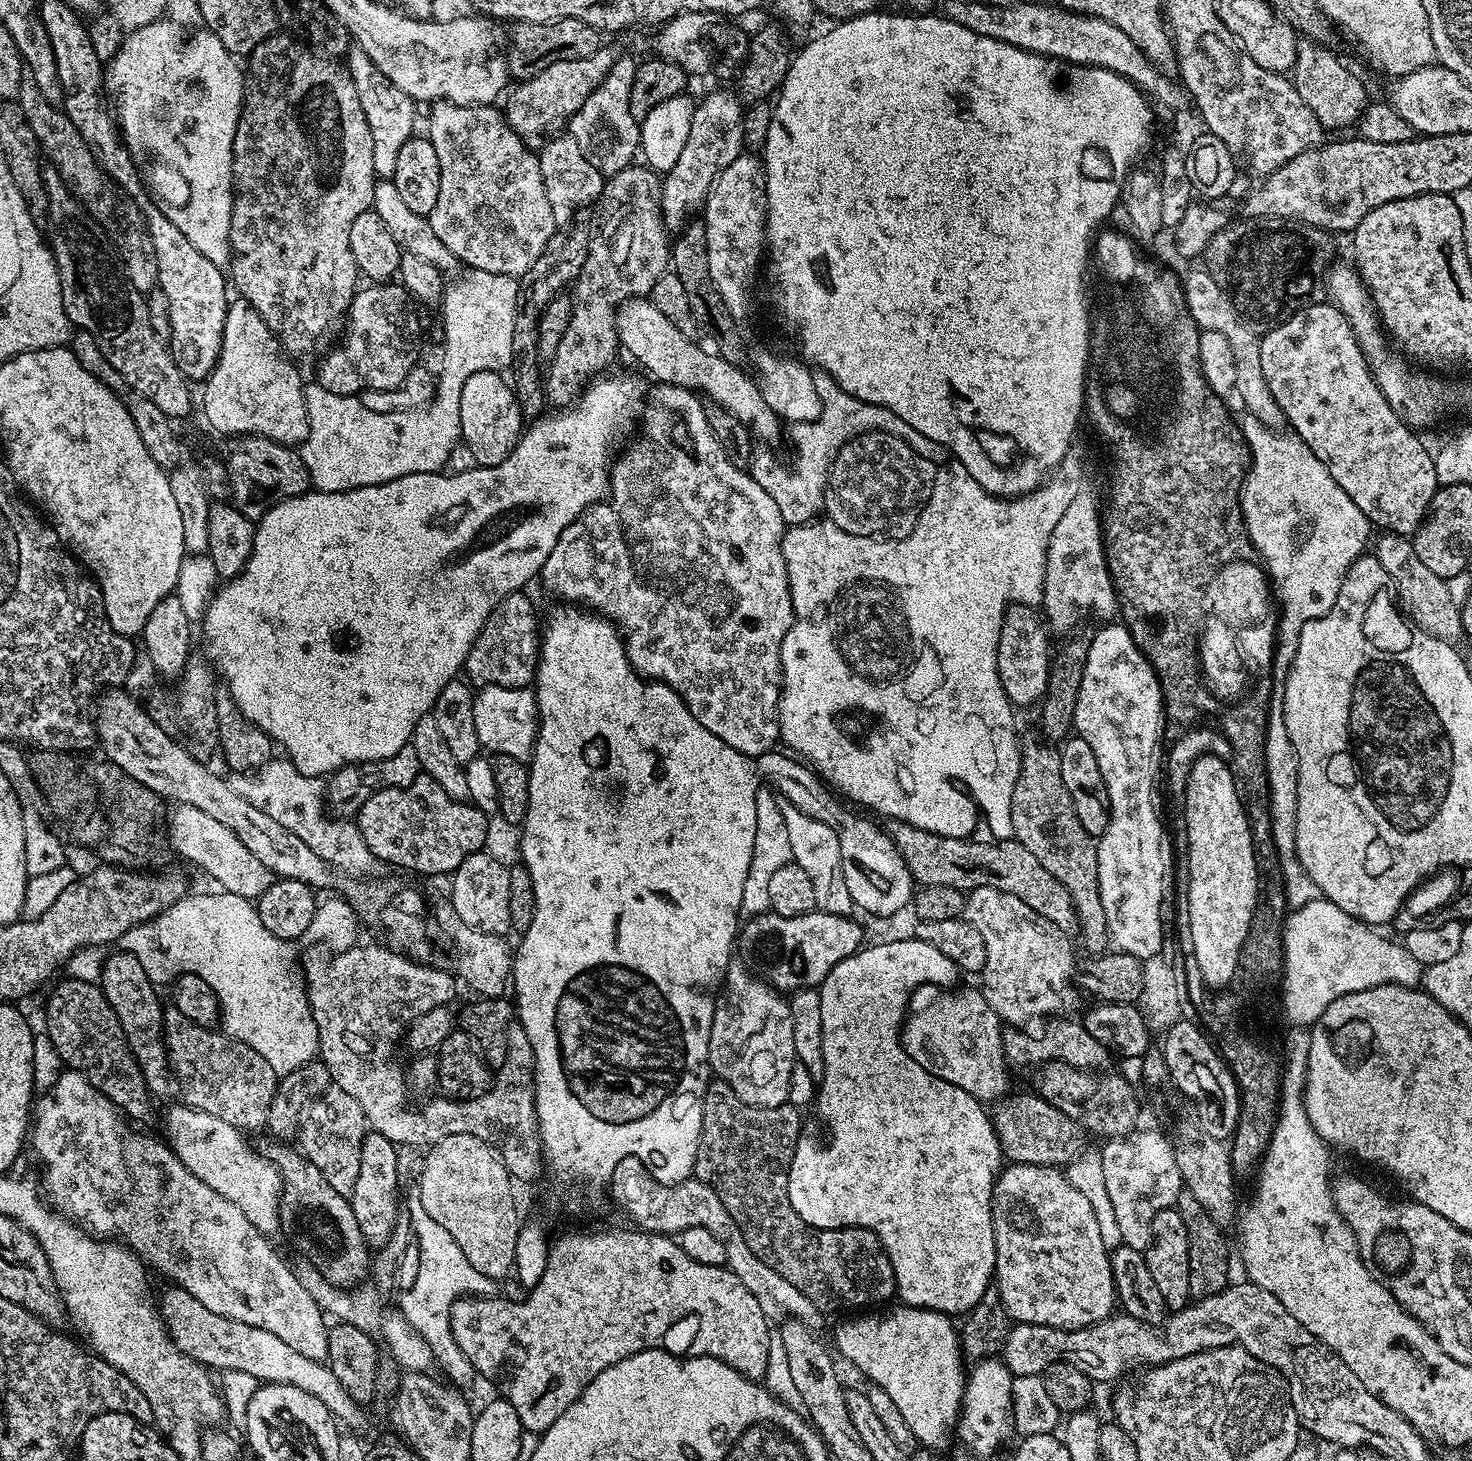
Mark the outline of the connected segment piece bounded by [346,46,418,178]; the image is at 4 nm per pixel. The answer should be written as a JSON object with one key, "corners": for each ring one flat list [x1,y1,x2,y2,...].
{"corners":[[349,47,346,53,346,67,352,76,354,90,358,90,358,102,362,102,362,114,366,114,366,126,370,126,370,138,374,138,374,170,377,177,390,178,394,166,398,166,398,152,414,135,417,101,411,100,360,48]]}

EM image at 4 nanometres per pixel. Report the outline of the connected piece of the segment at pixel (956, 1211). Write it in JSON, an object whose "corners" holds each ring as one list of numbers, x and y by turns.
{"corners":[[915,938,909,940,888,940,885,944,876,944,873,948,861,947,860,951,848,956,820,983,820,997,822,998,822,1058,824,1059,824,1076,818,1082,814,1109,816,1116,822,1123,828,1124,828,1132,832,1137,823,1144,814,1133,805,1131,798,1138,794,1158,790,1162,788,1171,788,1197,790,1206,798,1218,807,1224,813,1223,812,1216,832,1216,830,1220,833,1228,865,1228,870,1230,882,1242,884,1253,890,1258,896,1291,899,1299,905,1305,914,1308,928,1308,932,1312,961,1312,967,1314,982,1298,982,1294,993,1283,996,1271,996,1243,994,1242,994,1226,992,1225,992,1187,1002,1167,1002,1153,1000,1139,996,1137,996,1127,992,1125,992,1118,981,1101,975,1100,966,1090,954,1086,945,1080,931,1076,914,1058,906,1054,902,1043,902,1025,910,1007,908,999,912,991,919,984,941,984,941,989,948,990,958,977,958,969,942,950,930,946,930,942,922,942]]}

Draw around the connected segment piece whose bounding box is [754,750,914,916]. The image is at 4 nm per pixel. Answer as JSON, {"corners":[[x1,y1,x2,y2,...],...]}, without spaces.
{"corners":[[780,750,763,752,754,760,757,773,765,785,775,790,780,800,790,802,790,806,798,806,802,814,810,814,810,818,818,818,818,822,826,822,826,826,838,834,838,847,842,849,842,874,853,905,872,916,892,916,903,908,905,911,912,902,914,881,887,831,881,825,879,828,840,808,841,801,833,795,829,785,803,759,787,755,783,756]]}

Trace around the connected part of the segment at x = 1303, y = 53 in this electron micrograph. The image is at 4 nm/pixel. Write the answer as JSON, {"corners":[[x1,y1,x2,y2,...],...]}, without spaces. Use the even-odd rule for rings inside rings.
{"corners":[[1300,42,1296,45,1296,64,1290,73,1290,79,1302,97,1302,102,1314,110,1314,118,1326,130,1348,128,1357,123,1370,103,1364,84,1320,42]]}

